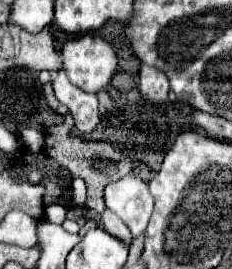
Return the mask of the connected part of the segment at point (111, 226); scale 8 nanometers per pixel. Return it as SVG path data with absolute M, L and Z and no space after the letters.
M104 209L104 213L102 213L102 225L104 225L104 229L110 233L110 235L114 235L114 237L118 237L118 239L122 239L122 241L132 241L132 235L130 235L130 231L126 229L126 225L120 221L120 217L116 217L110 209Z

